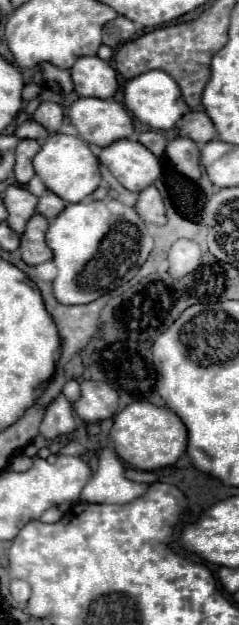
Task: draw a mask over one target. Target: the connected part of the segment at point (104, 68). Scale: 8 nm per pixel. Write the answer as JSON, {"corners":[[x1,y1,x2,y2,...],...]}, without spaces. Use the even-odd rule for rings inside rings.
{"corners":[[97,56,77,58,77,62,71,68,71,78,79,96,111,98,117,92,115,70]]}

